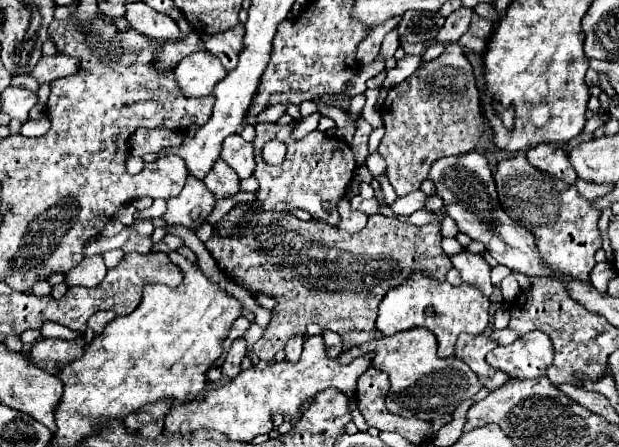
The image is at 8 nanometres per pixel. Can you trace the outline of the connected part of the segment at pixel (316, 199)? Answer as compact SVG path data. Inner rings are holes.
M293 121L289 125L275 125L275 123L257 123L255 125L255 161L257 167L253 171L253 177L259 181L257 189L257 199L255 203L239 203L235 205L217 225L215 225L215 235L219 237L233 237L239 231L239 223L247 213L265 213L265 211L279 211L279 213L289 213L293 209L303 209L311 213L313 219L323 221L327 225L337 225L341 221L337 213L337 205L343 199L347 185L353 179L353 169L357 167L355 157L351 147L337 139L337 137L327 137L319 129L311 131L303 139L293 139L293 129L297 127L299 121ZM271 139L283 141L287 145L287 157L281 165L273 167L263 161L261 151L263 145Z

